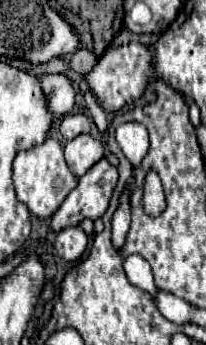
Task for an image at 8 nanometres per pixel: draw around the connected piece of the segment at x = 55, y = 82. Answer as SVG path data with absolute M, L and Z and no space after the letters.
M64 73L56 75L44 75L42 77L42 89L48 95L50 109L56 117L62 117L72 111L74 107L74 85L72 79Z

